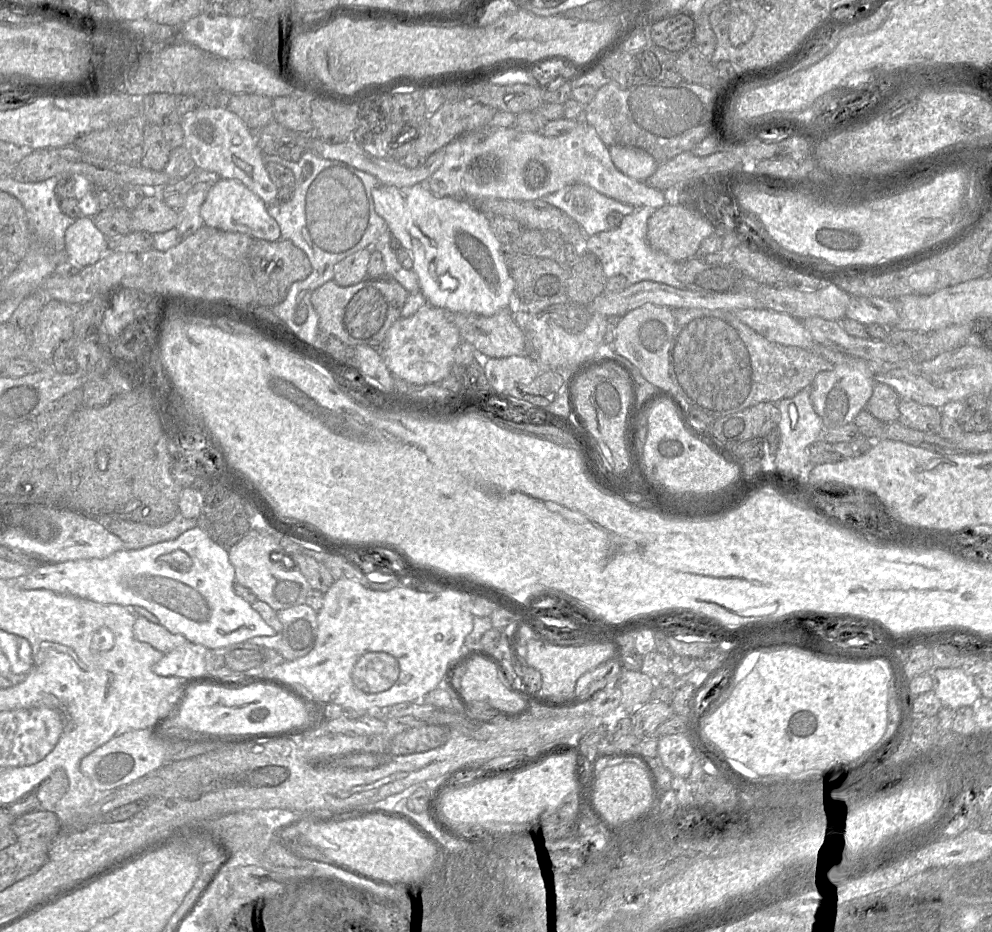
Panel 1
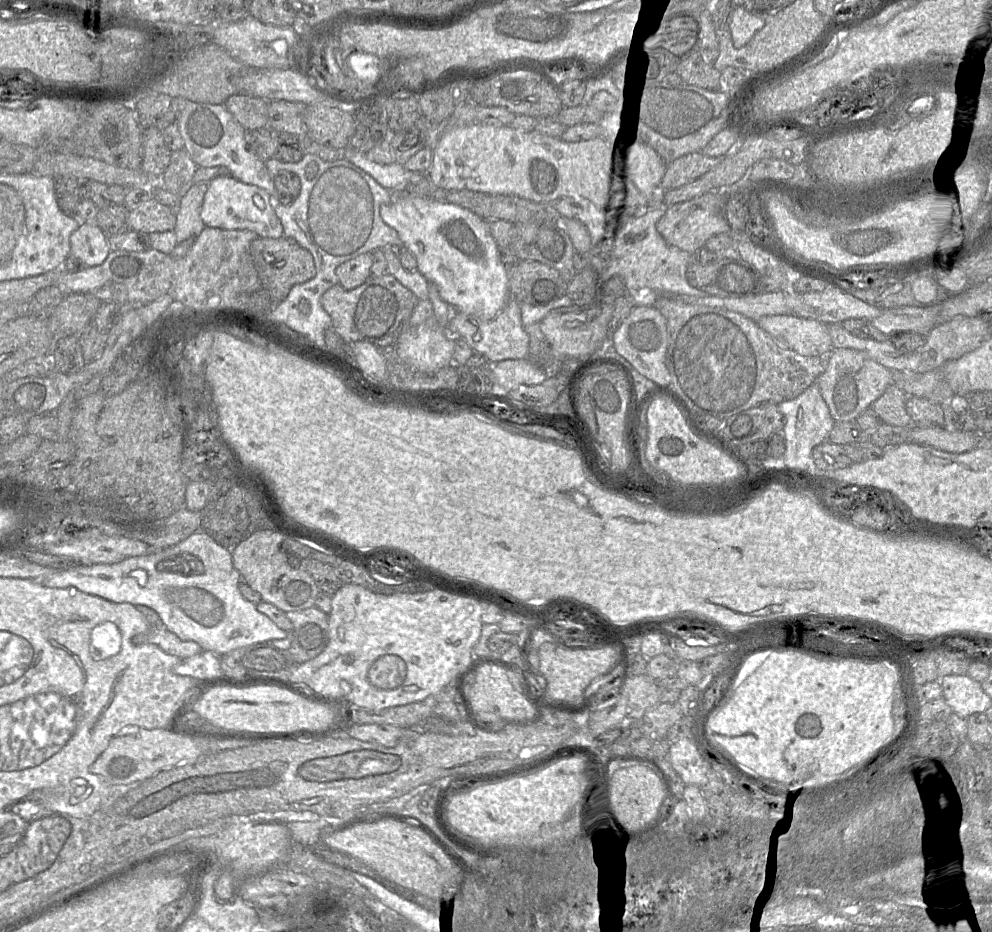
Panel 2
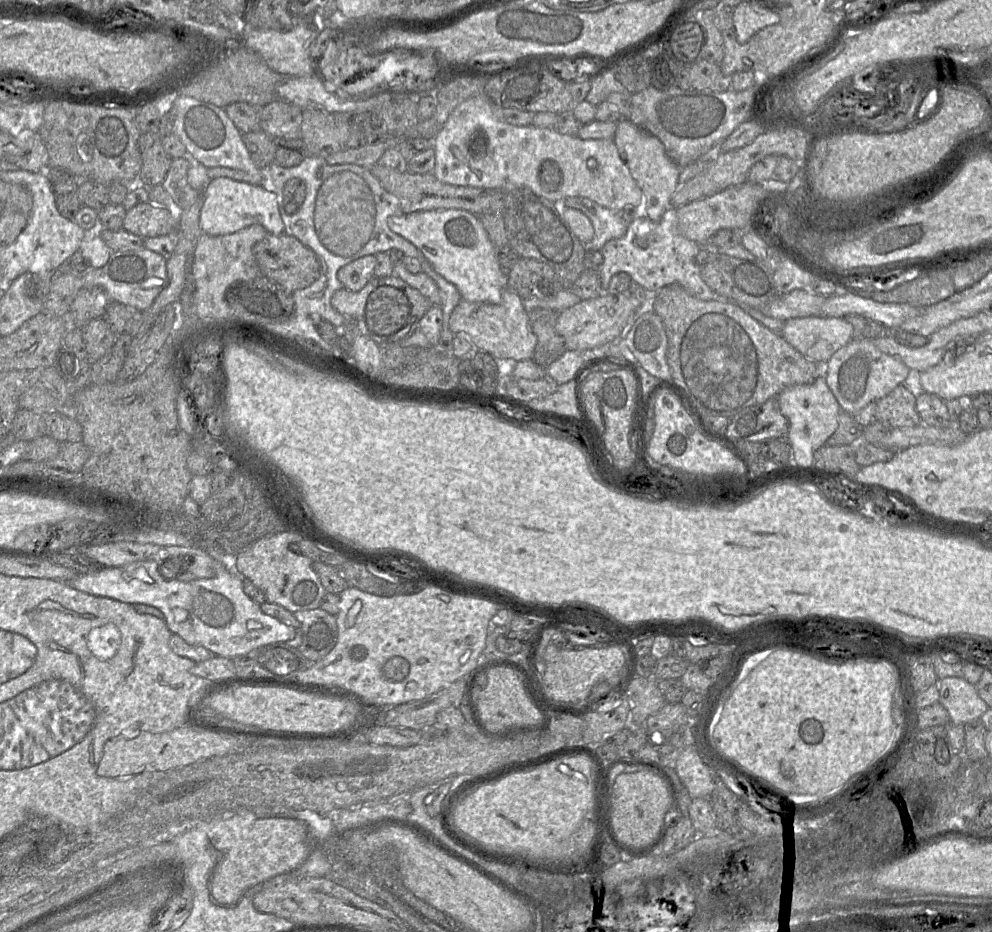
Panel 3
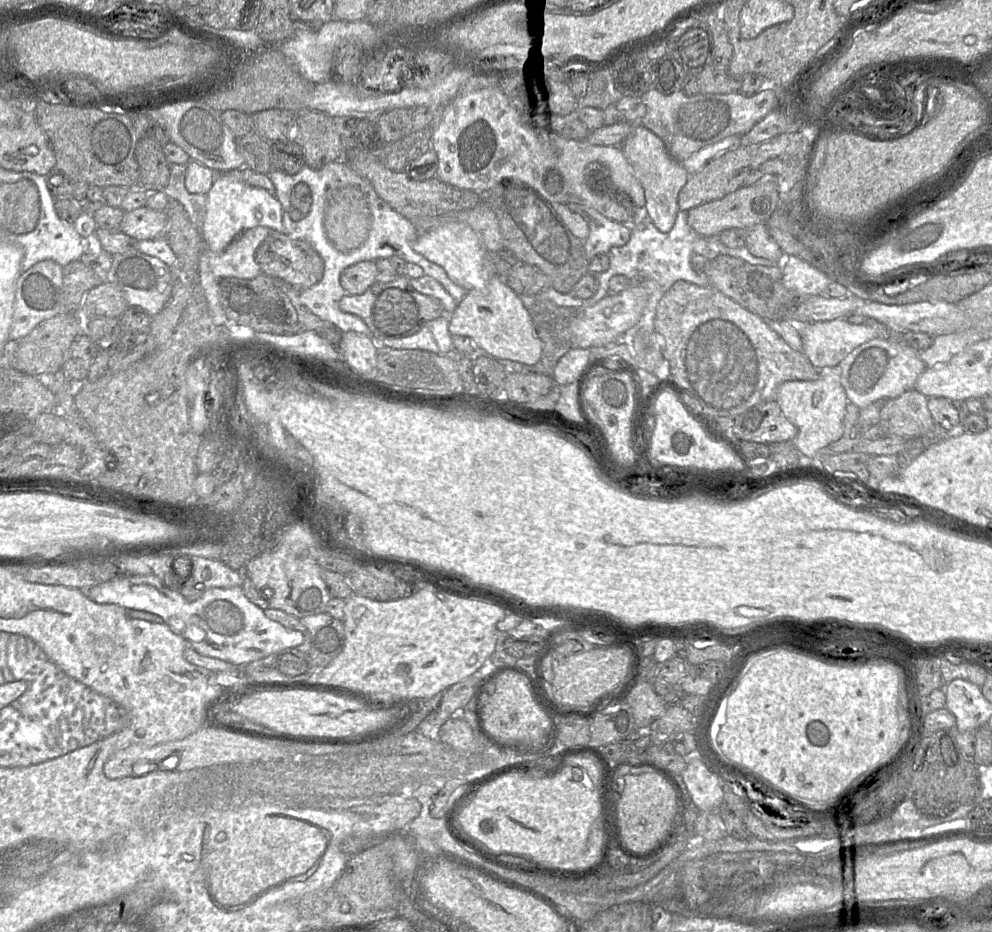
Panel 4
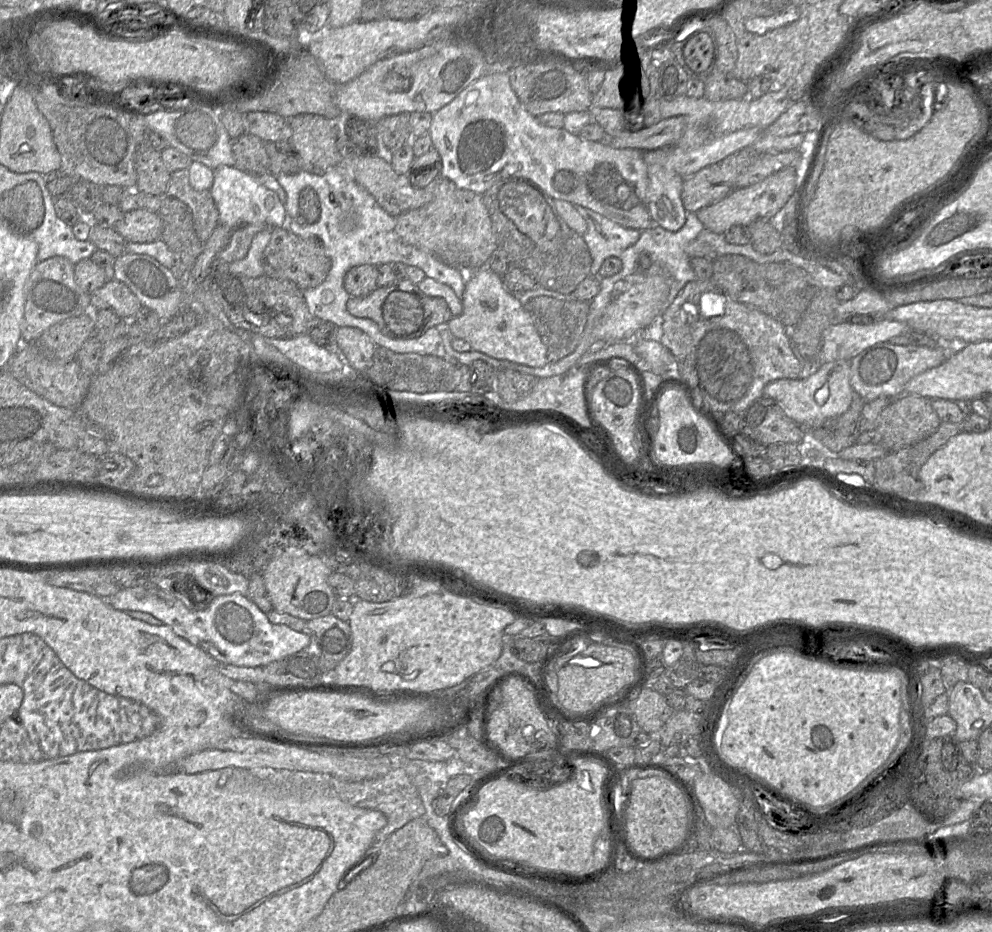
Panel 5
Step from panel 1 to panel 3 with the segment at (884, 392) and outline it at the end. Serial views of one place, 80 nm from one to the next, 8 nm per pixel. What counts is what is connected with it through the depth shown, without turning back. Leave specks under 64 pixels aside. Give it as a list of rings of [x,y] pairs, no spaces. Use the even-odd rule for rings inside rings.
[[[910,370],[905,382],[895,387],[888,395],[876,401],[876,420],[888,428],[914,427],[921,424],[916,410],[916,398],[920,392],[920,372]]]

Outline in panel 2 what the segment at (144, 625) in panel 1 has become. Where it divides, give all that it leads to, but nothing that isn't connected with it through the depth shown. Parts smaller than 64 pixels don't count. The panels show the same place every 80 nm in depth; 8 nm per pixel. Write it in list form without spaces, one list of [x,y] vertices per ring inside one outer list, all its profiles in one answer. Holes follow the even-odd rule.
[[[166,626],[164,628],[150,627],[149,631],[135,635],[132,638],[132,642],[135,645],[146,643],[155,644],[167,654],[180,659],[187,659],[203,651],[198,643],[181,640],[177,635],[170,632]]]

